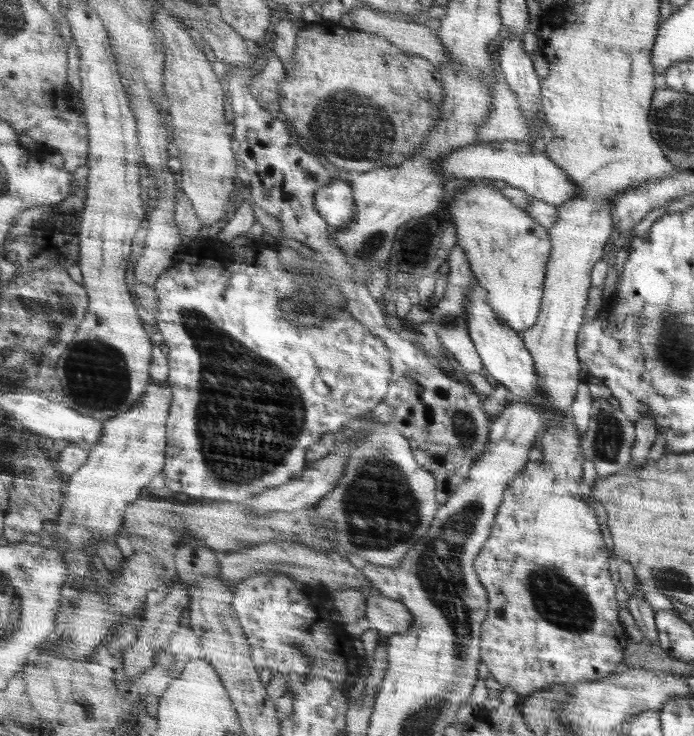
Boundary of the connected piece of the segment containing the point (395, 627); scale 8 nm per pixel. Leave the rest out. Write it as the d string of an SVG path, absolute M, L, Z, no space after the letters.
M373 588L366 600L365 617L370 628L387 637L408 631L414 624L414 616L405 604L376 594Z

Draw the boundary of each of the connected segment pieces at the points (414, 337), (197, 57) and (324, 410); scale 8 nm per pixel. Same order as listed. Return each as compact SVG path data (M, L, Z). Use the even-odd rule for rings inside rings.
M458 243L452 247L447 261L449 262L449 273L447 274L448 284L444 297L436 305L432 303L432 300L429 301L426 307L430 311L430 318L425 323L415 326L415 330L411 332L409 340L417 346L419 351L428 355L431 362L445 374L452 376L456 371L461 372L452 367L450 361L446 359L446 352L452 354L452 358L464 370L484 373L485 365L469 332L469 292L473 291L473 286L478 283L477 277L474 276L468 257L465 256L465 249Z
M159 8L158 16L158 36L162 36L162 44L166 44L166 81L165 89L168 97L170 116L172 117L172 126L177 141L181 170L178 174L180 180L180 191L185 194L193 204L193 209L197 217L204 225L211 225L218 222L226 214L226 202L230 194L234 192L234 176L236 176L236 160L232 154L232 136L226 132L228 124L224 116L224 84L218 82L216 74L212 72L210 64L204 56L202 46L192 40L192 36L186 30L184 22L178 22L179 17L173 11L167 8Z
M264 250L264 252L262 252L262 264L246 264L245 262L236 263L233 261L226 262L225 266L212 265L209 267L208 265L203 265L202 263L198 263L197 265L191 265L190 263L186 265L174 263L173 266L171 266L157 281L156 289L160 295L160 302L159 313L156 315L157 319L155 325L165 337L164 341L170 348L169 361L171 364L171 375L169 376L169 382L173 386L175 392L175 399L173 401L173 407L169 418L169 448L167 451L167 463L163 474L167 478L167 486L175 492L187 494L187 496L194 499L207 500L209 498L218 502L226 501L232 503L242 503L252 495L262 494L264 490L268 490L272 487L284 486L286 483L294 479L298 479L302 472L304 472L307 467L306 448L308 448L310 444L318 444L319 440L326 440L326 436L330 436L330 432L336 434L336 432L341 430L342 427L346 427L348 423L353 422L353 420L358 418L360 415L370 413L378 403L382 402L384 396L386 396L389 390L389 384L392 382L393 367L390 361L390 349L388 349L388 345L385 344L385 341L382 340L380 336L377 336L377 333L374 333L370 328L364 328L364 326L360 325L360 323L358 323L358 321L350 315L350 312L347 309L337 310L337 312L334 312L334 315L326 317L320 326L309 326L308 328L290 324L289 320L287 320L285 316L285 312L280 312L280 310L282 310L281 300L293 298L298 291L301 291L301 288L304 285L308 285L311 288L311 291L317 289L317 286L315 286L313 282L303 282L303 280L301 280L301 278L297 278L297 276L290 276L288 272L284 272L284 270L282 270L282 266L280 266L280 268L276 268L276 254L274 254L272 250Z

